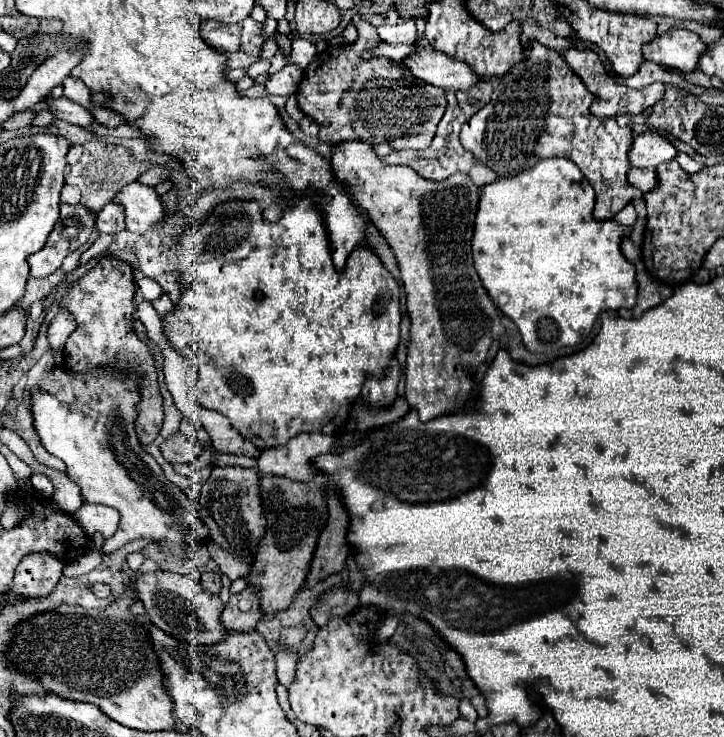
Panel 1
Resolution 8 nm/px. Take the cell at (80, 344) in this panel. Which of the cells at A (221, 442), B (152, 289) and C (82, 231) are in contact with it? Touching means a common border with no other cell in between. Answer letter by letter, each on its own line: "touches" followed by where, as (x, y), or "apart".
A: apart
B: touches (137, 287)
C: apart

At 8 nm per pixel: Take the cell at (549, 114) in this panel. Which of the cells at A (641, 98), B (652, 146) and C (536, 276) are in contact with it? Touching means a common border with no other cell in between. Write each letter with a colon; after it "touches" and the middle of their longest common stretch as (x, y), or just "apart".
A: touches (586, 89)
B: touches (629, 151)
C: touches (578, 169)

